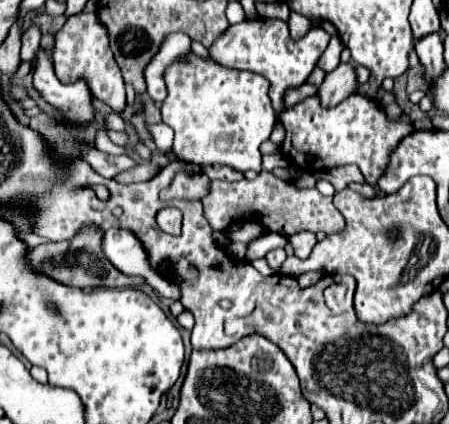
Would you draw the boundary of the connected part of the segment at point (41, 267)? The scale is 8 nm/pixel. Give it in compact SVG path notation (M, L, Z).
M83 225L79 233L71 241L49 241L43 245L37 245L27 251L27 265L35 269L35 273L47 273L47 277L55 277L55 281L79 289L93 289L93 287L131 287L143 283L141 277L129 277L123 275L119 269L107 261L105 253L101 251L103 245L103 229L97 225Z

